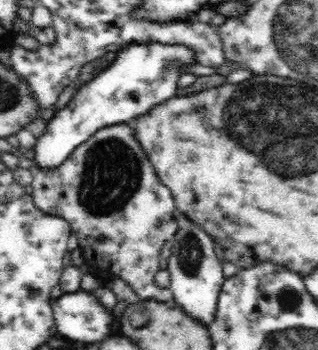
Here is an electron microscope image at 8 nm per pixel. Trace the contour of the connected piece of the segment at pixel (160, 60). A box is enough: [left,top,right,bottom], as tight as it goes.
[33,42,197,169]

